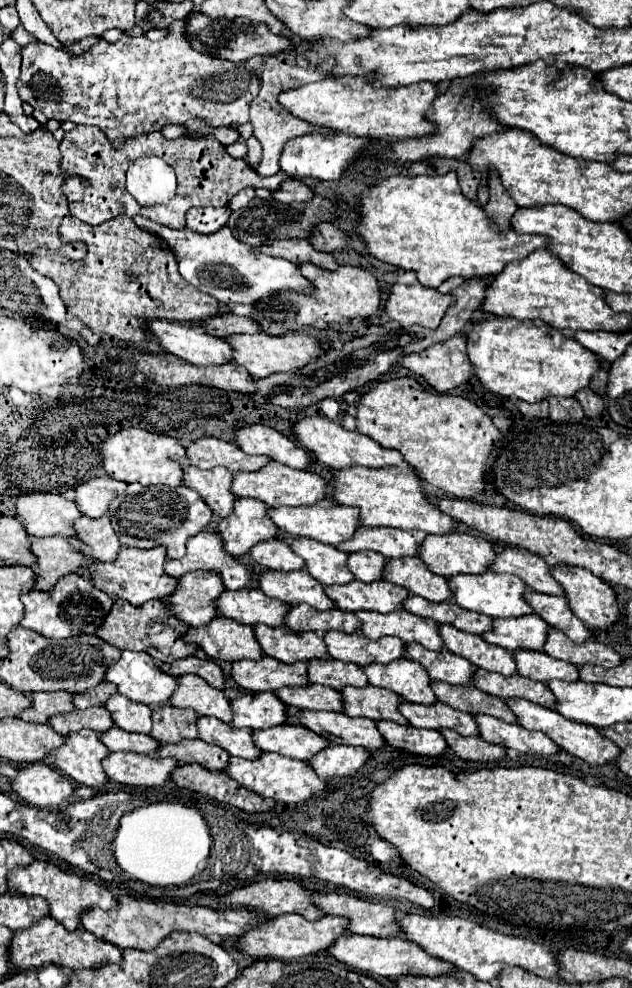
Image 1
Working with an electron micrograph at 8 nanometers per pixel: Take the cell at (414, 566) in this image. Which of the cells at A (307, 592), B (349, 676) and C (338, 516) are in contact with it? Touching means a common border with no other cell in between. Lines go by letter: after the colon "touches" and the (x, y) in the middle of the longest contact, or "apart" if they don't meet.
A: apart
B: apart
C: apart

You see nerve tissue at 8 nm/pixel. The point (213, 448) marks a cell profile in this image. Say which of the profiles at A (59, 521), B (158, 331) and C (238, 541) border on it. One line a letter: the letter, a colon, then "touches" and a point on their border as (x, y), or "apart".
A: apart
B: apart
C: apart

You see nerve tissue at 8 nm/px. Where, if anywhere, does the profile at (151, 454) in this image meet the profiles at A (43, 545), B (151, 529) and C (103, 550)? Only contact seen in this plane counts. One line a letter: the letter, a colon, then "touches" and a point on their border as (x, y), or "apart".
A: apart
B: touches (154, 484)
C: apart

